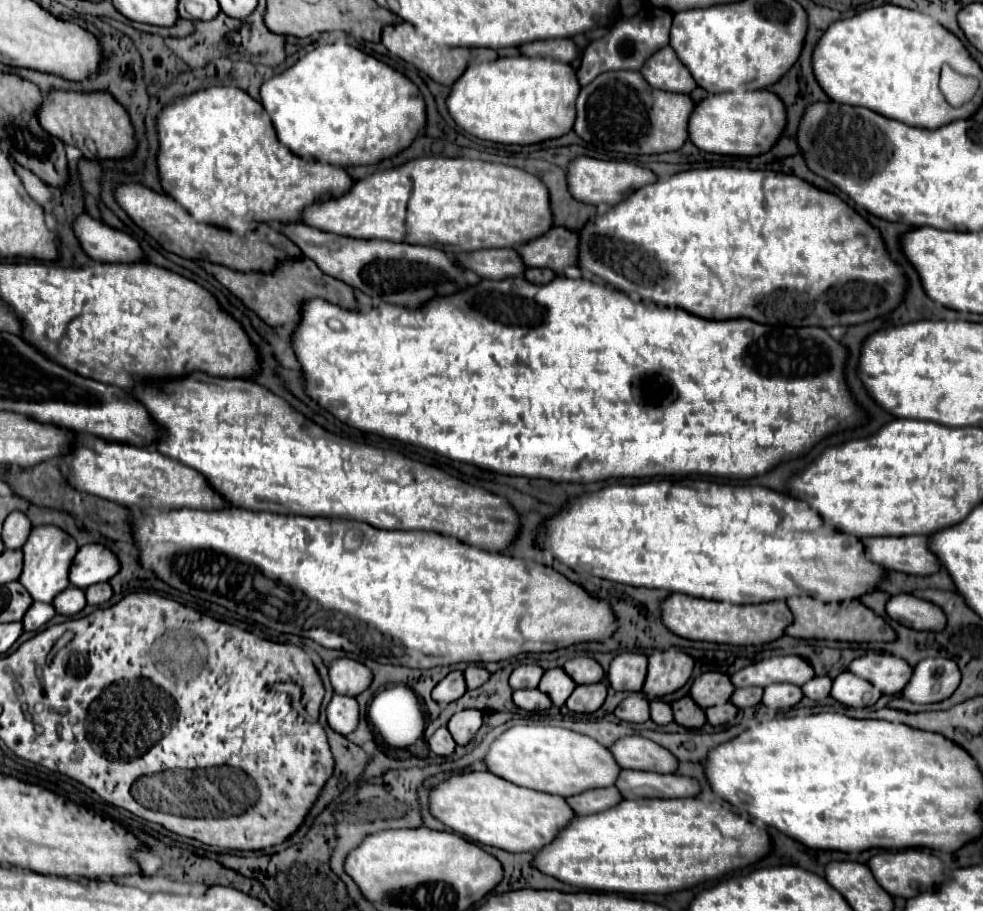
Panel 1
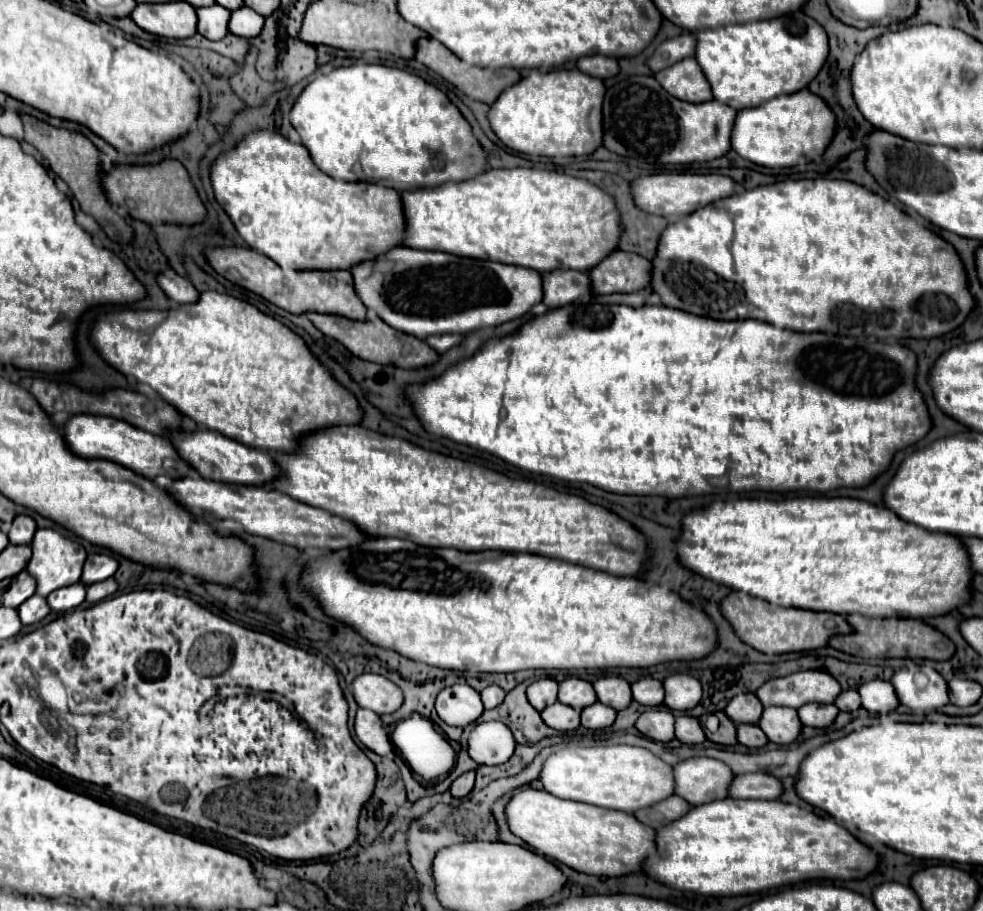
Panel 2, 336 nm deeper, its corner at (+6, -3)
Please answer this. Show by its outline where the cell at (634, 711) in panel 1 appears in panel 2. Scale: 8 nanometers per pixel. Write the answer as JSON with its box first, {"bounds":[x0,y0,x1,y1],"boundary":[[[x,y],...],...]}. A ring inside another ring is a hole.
{"bounds":[635,710,675,742],"boundary":[[[649,710],[641,714],[635,728],[657,742],[671,742],[675,738],[675,716],[667,710]]]}

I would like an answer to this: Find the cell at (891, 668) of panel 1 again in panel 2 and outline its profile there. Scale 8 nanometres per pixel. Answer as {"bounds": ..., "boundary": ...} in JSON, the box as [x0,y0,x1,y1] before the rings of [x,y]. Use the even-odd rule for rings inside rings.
{"bounds":[891,666,949,712],"boundary":[[[907,666],[895,672],[891,684],[897,690],[901,704],[911,710],[925,710],[925,712],[931,712],[949,704],[947,682],[941,678],[941,674],[919,666],[917,666],[917,672],[923,672],[921,676],[917,676],[917,680]]]}

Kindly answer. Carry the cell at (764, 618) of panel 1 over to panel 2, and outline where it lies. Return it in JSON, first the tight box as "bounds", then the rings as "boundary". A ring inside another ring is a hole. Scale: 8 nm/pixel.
{"bounds":[721,592,853,654],"boundary":[[[731,592],[723,602],[721,610],[727,620],[733,624],[735,632],[743,642],[765,654],[785,654],[785,652],[803,652],[817,650],[827,646],[829,638],[835,634],[851,634],[853,628],[841,614],[833,612],[813,612],[801,608],[785,608],[771,604],[763,598],[755,598],[743,592]]]}

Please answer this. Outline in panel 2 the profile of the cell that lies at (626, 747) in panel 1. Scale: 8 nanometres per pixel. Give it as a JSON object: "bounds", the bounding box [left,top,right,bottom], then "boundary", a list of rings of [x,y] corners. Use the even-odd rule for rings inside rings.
{"bounds":[675,758,735,806],"boundary":[[[689,758],[675,766],[675,794],[693,806],[723,800],[735,774],[727,764],[713,758]]]}

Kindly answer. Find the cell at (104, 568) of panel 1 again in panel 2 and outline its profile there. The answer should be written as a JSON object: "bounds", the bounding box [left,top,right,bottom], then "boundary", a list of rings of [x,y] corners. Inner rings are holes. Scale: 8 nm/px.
{"bounds":[81,554,117,586],"boundary":[[[89,554],[83,566],[83,574],[81,574],[81,582],[85,586],[93,584],[93,582],[101,582],[111,578],[117,572],[117,560],[113,556],[107,554]]]}

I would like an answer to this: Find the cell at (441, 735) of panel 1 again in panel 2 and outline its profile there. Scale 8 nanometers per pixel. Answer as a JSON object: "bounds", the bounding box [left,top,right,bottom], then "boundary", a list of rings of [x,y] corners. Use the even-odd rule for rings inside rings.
{"bounds":[451,772,475,798],"boundary":[[[465,772],[463,776],[459,776],[453,784],[451,784],[451,796],[453,798],[465,798],[475,786],[475,772]]]}

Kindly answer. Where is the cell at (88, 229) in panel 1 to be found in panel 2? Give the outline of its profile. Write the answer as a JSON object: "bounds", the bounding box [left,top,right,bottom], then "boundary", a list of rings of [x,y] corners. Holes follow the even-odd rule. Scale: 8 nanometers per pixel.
{"bounds":[157,270,199,304],"boundary":[[[165,270],[157,276],[157,280],[175,304],[193,304],[199,300],[199,292],[195,290],[195,286],[187,278],[181,278],[175,270]]]}

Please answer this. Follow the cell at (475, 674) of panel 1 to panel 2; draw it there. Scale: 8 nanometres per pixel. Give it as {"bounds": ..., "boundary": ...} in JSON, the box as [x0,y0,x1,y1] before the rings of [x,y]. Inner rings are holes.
{"bounds":[481,686,505,710],"boundary":[[[487,686],[485,690],[481,690],[481,700],[485,704],[485,710],[497,708],[505,700],[505,690],[499,686]]]}

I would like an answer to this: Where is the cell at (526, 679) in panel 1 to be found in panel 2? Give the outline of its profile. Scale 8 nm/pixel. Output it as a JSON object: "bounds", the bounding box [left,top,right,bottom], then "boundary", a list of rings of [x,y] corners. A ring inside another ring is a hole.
{"bounds":[527,678,557,710],"boundary":[[[541,678],[533,682],[527,690],[527,698],[537,710],[545,710],[547,706],[557,702],[557,682],[551,678]]]}

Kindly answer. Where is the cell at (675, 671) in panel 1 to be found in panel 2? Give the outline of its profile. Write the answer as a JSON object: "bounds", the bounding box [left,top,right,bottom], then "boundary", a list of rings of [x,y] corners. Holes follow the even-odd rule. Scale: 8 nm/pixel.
{"bounds":[665,674,701,712],"boundary":[[[673,674],[665,682],[665,706],[677,712],[693,710],[701,700],[701,684],[689,674]]]}

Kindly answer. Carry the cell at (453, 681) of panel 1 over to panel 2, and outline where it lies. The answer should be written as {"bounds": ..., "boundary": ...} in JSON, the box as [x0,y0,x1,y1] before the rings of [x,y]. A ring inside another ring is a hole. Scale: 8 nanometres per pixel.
{"bounds":[437,684,483,728],"boundary":[[[455,684],[437,696],[437,714],[449,726],[465,728],[483,714],[483,702],[471,686]]]}

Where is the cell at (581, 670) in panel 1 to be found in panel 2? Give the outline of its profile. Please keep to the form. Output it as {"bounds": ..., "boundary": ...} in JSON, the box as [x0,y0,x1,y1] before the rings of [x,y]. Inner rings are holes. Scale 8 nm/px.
{"bounds":[593,676,633,712],"boundary":[[[617,676],[599,678],[593,682],[593,688],[597,692],[599,702],[603,702],[605,706],[611,706],[617,712],[625,710],[633,702],[631,686],[623,678],[617,678]]]}

